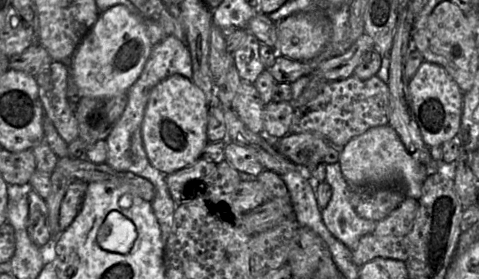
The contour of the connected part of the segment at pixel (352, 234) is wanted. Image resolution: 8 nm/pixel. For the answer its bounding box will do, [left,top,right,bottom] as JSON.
[321,164,377,251]

